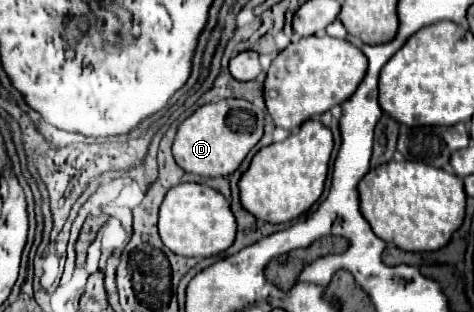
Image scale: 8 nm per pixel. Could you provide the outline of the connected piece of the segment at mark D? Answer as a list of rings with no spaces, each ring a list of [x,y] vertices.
[[[226,98],[226,100],[208,102],[178,126],[172,144],[174,160],[182,170],[192,174],[228,176],[242,164],[246,154],[262,138],[262,128],[264,128],[262,120],[264,120],[264,112],[258,110],[248,100]]]

